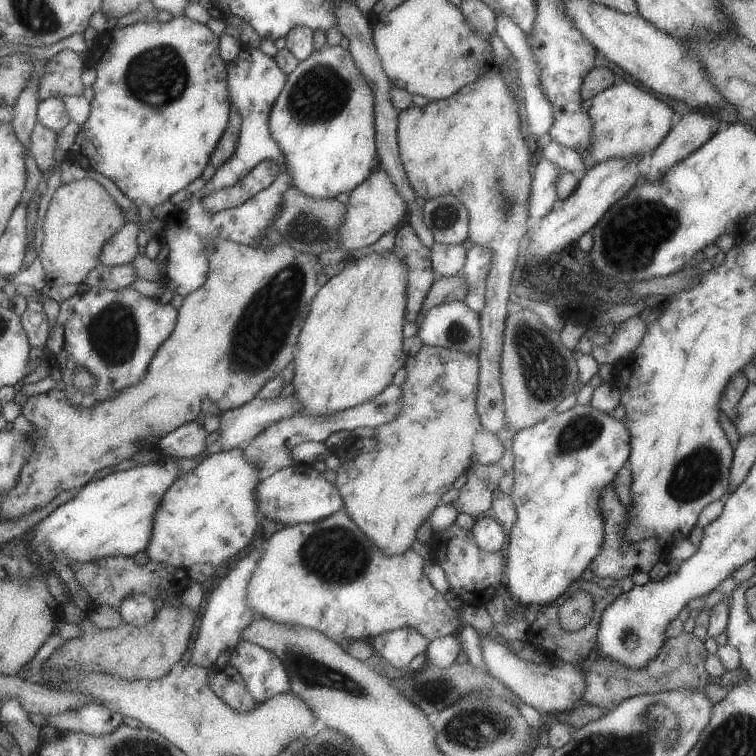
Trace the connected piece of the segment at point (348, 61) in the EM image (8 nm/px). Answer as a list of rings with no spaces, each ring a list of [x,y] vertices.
[[[325,44],[321,49],[312,51],[312,54],[310,54],[306,60],[300,61],[300,64],[297,64],[297,68],[287,74],[284,88],[282,88],[281,93],[278,95],[270,113],[269,129],[274,140],[276,140],[279,145],[280,150],[284,153],[285,163],[287,164],[287,169],[292,179],[292,187],[297,188],[300,193],[309,197],[322,200],[335,199],[336,195],[342,194],[342,192],[346,192],[346,194],[351,193],[360,183],[363,183],[364,180],[366,180],[368,175],[371,175],[372,169],[380,165],[376,148],[373,100],[374,97],[370,85],[365,82],[350,51],[344,49],[341,45],[330,46]]]

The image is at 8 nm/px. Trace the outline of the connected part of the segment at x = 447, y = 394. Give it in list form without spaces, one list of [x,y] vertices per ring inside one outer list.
[[[423,345],[416,353],[414,358],[410,358],[405,364],[407,370],[407,379],[400,386],[403,392],[403,407],[401,415],[395,421],[380,425],[375,428],[375,436],[372,438],[377,442],[377,445],[369,453],[360,451],[357,457],[344,463],[337,470],[337,479],[335,485],[339,488],[341,497],[346,506],[348,516],[352,518],[354,524],[374,543],[386,556],[394,556],[404,554],[407,550],[413,548],[417,541],[416,534],[418,528],[426,521],[434,509],[442,504],[442,497],[452,488],[454,481],[462,474],[466,474],[467,470],[474,463],[482,463],[490,465],[493,462],[499,461],[499,458],[504,454],[505,448],[500,442],[500,439],[493,432],[487,431],[481,423],[476,401],[477,401],[477,386],[479,383],[479,357],[476,355],[467,355],[442,347]]]

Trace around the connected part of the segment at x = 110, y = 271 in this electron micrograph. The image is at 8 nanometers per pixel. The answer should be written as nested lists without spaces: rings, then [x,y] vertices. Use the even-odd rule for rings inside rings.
[[[100,263],[90,271],[84,284],[88,285],[89,288],[98,287],[117,291],[131,286],[136,280],[138,280],[138,276],[132,263],[113,267]]]

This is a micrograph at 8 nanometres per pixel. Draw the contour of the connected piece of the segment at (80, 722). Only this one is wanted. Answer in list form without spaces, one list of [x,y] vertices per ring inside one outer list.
[[[102,702],[90,703],[77,711],[48,716],[50,726],[95,737],[110,734],[123,724],[123,716]]]

